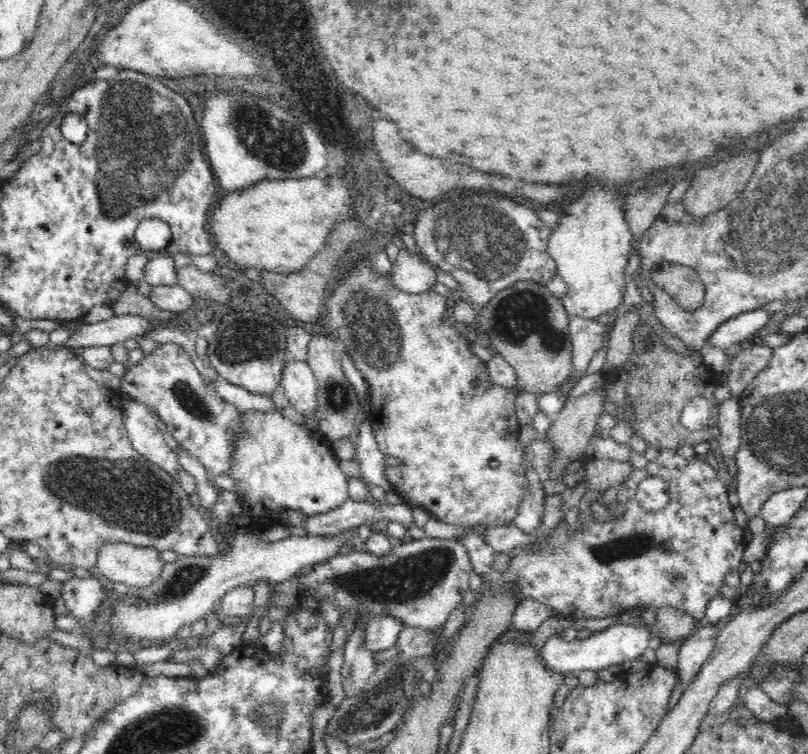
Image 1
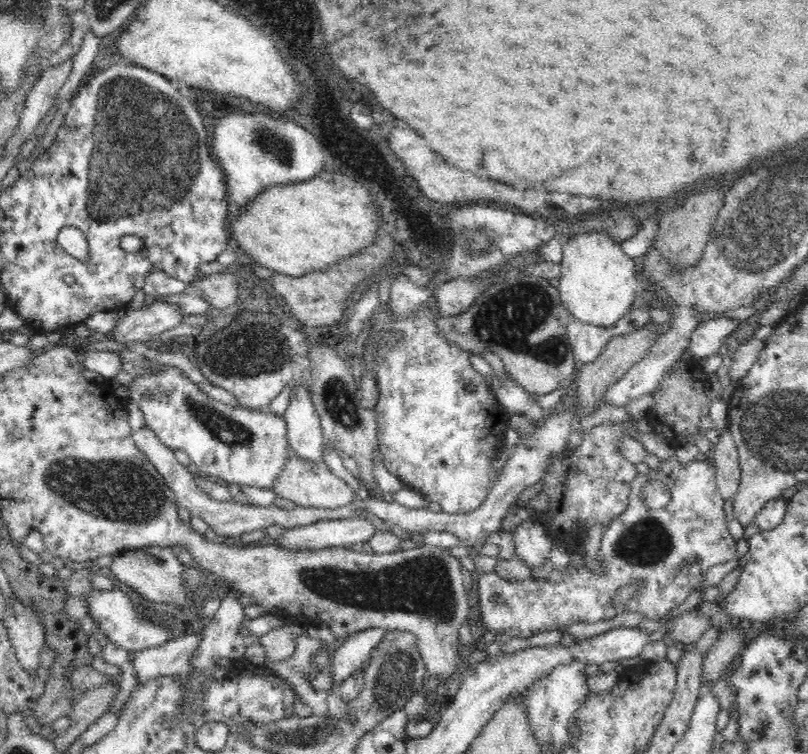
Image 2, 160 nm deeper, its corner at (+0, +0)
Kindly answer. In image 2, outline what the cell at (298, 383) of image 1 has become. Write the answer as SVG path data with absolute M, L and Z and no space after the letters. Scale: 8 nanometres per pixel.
M294 386L294 396L284 417L287 424L287 441L293 454L308 462L323 460L322 449L326 440L310 388Z

